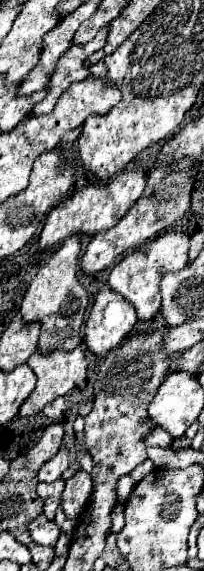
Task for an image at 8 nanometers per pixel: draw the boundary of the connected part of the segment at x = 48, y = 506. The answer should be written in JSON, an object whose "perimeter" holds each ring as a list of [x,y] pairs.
{"perimeter":[[[56,479],[54,483],[38,483],[38,497],[44,501],[44,515],[48,519],[54,519],[62,491],[64,491],[64,479]]]}

